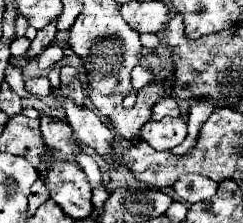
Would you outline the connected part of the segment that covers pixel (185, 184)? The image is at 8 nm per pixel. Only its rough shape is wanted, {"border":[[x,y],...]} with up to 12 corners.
{"border":[[182,175],[172,189],[192,205],[208,201],[218,183],[202,175]]}

